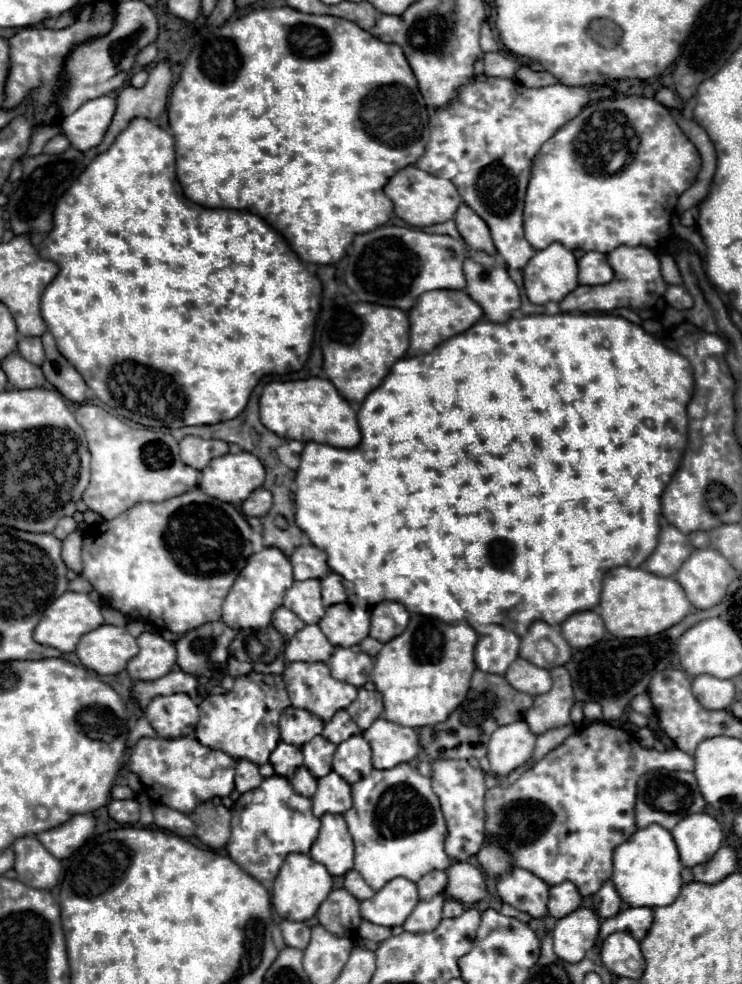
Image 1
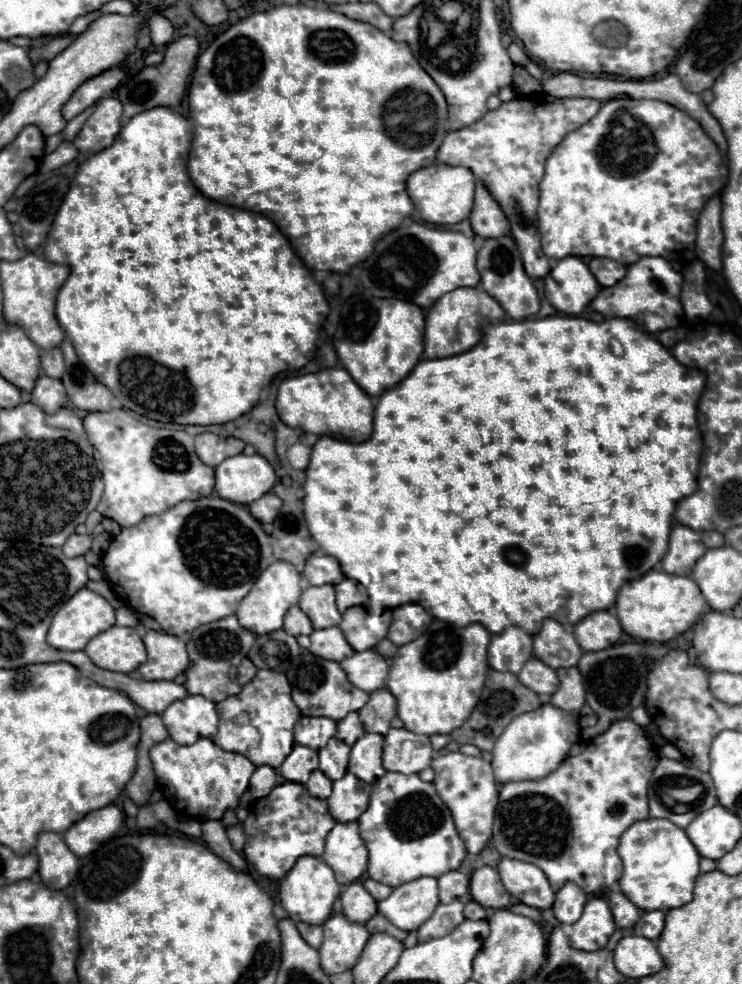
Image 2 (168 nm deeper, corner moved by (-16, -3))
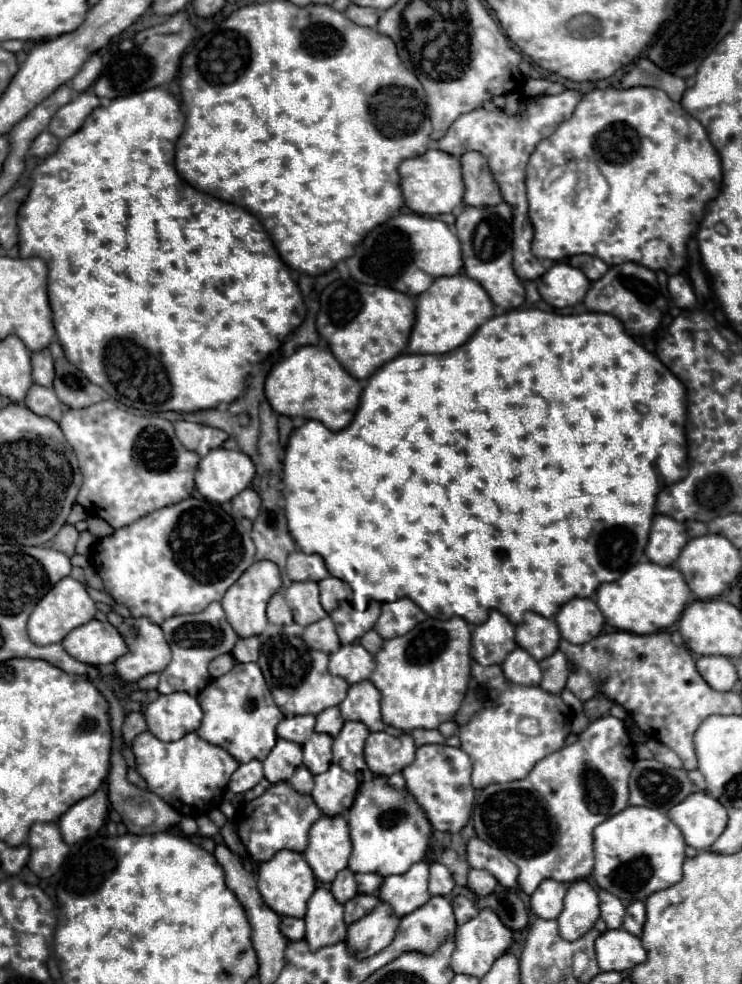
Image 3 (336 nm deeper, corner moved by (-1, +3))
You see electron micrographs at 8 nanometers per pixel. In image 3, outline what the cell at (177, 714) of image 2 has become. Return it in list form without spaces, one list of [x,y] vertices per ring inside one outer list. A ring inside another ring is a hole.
[[[189,693],[159,695],[145,707],[145,719],[149,731],[161,741],[177,741],[185,733],[197,731],[203,719],[203,711],[197,699]]]

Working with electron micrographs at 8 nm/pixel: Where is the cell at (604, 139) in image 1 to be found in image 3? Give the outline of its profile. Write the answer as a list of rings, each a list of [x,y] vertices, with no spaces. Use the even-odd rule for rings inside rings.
[[[653,87],[593,89],[593,91],[583,95],[573,117],[569,121],[563,121],[549,137],[545,137],[529,157],[529,163],[527,163],[527,197],[529,197],[529,219],[531,219],[533,231],[535,231],[533,241],[531,241],[533,255],[539,259],[561,261],[561,259],[567,259],[571,255],[589,253],[589,255],[601,257],[607,265],[619,265],[621,261],[637,261],[639,265],[649,265],[649,269],[653,269],[653,271],[667,269],[669,275],[679,273],[687,261],[687,241],[697,233],[699,223],[701,223],[703,213],[705,213],[705,203],[711,201],[713,197],[717,197],[719,185],[721,185],[721,159],[719,159],[715,147],[711,145],[707,131],[679,103],[669,101],[667,93],[663,93],[661,89],[653,89]],[[555,167],[561,167],[563,175],[559,179],[555,179],[553,183],[547,183],[547,179],[551,177]]]

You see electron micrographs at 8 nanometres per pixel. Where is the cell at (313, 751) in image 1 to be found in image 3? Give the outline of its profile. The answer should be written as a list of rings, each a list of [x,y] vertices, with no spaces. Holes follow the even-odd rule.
[[[313,733],[303,745],[303,765],[313,773],[325,773],[331,765],[331,745],[333,739],[327,733]]]

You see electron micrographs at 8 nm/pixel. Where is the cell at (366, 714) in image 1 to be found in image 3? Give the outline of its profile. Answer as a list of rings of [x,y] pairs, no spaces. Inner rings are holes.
[[[361,681],[349,687],[345,701],[339,705],[345,721],[361,721],[369,731],[383,731],[385,723],[381,721],[379,711],[379,691],[371,681]]]

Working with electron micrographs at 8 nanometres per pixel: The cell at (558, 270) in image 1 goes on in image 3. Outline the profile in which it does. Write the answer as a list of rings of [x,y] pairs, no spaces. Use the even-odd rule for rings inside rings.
[[[563,261],[553,263],[553,267],[537,279],[537,289],[543,301],[557,309],[579,303],[585,297],[589,285],[591,281],[579,269]]]

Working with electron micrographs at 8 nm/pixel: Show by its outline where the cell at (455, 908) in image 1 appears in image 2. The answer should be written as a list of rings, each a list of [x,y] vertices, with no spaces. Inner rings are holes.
[[[470,901],[470,903],[466,903],[466,907],[464,907],[464,917],[466,917],[466,919],[486,919],[486,909],[480,907],[480,903]]]

